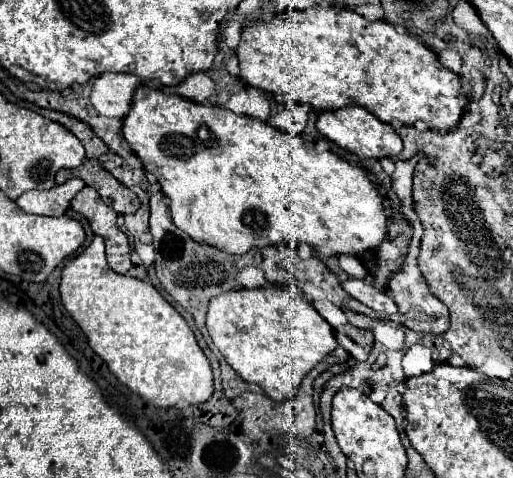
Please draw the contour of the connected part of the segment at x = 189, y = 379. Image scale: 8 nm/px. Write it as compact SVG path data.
M94 236L88 248L62 268L60 296L68 314L86 334L90 348L134 394L158 408L180 402L200 404L214 392L212 368L186 320L148 282L116 274L104 256L104 240Z

